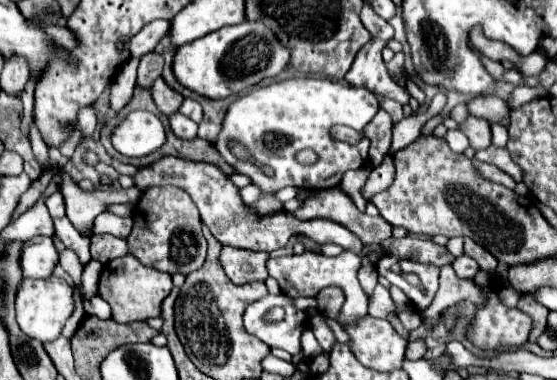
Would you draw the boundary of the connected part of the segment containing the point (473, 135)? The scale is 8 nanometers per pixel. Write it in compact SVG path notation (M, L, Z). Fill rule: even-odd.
M468 117L464 123L458 125L460 131L468 137L470 147L478 149L486 149L490 145L490 123L486 119L478 119L478 117Z

